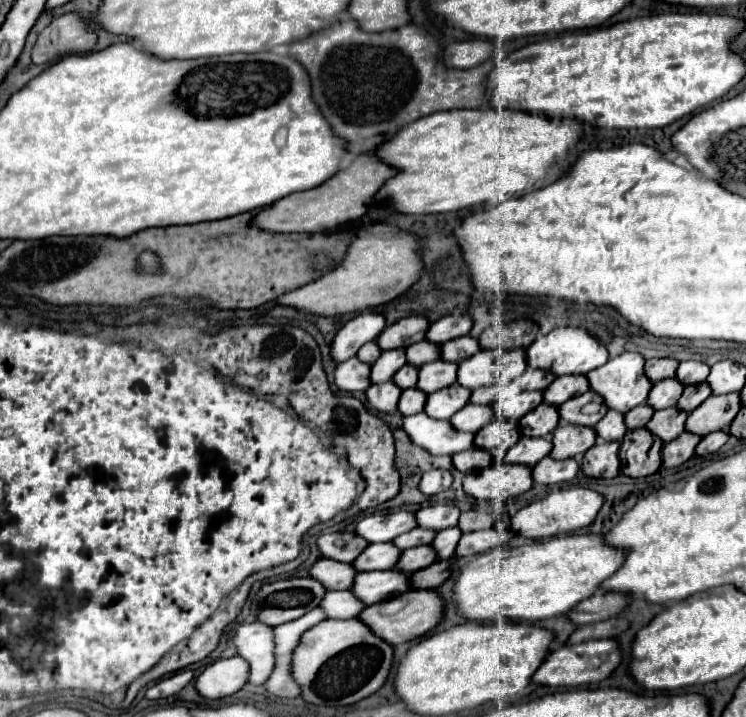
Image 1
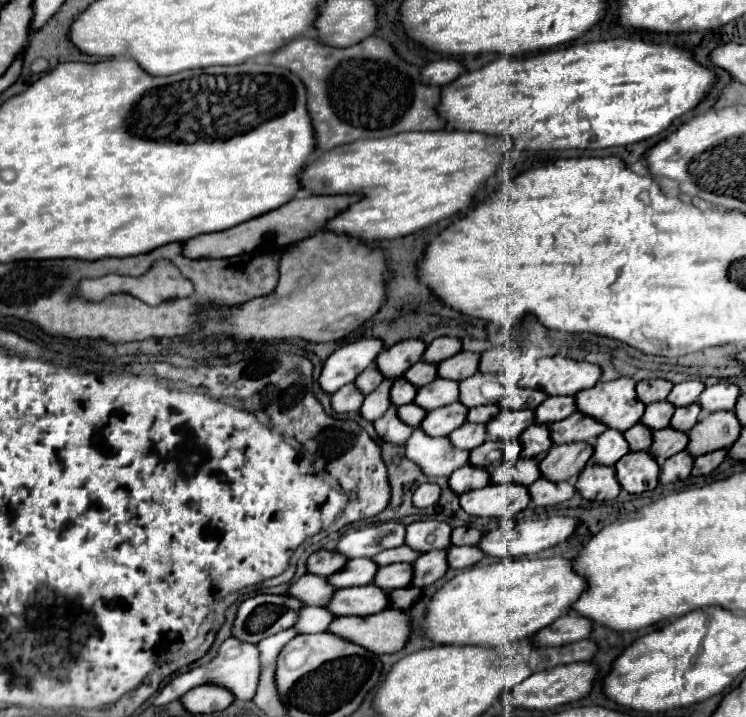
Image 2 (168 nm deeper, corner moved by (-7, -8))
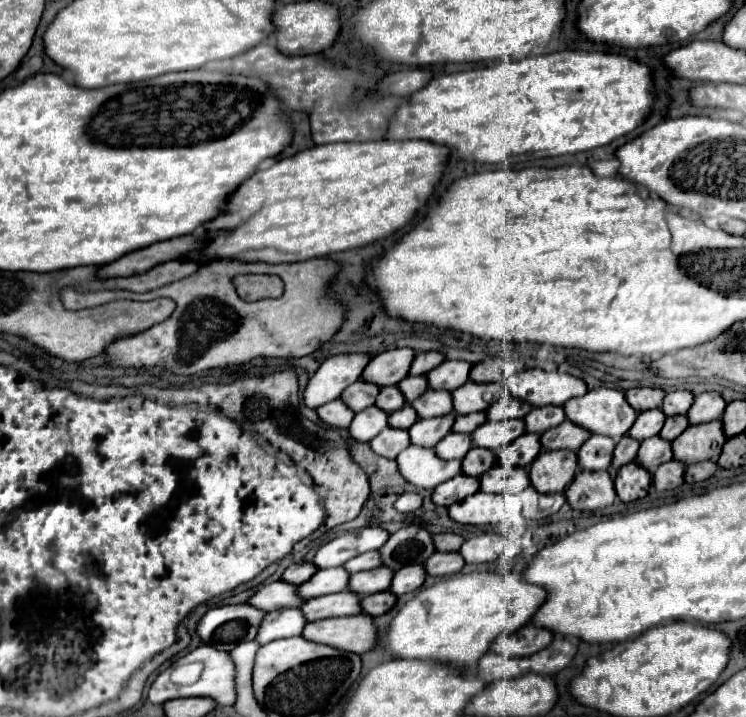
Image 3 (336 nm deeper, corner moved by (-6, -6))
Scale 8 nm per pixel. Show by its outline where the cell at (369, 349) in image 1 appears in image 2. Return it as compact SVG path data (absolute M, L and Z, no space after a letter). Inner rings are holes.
M370 365L370 367L366 367L366 369L356 377L354 385L356 385L356 389L358 389L362 395L368 395L368 393L372 393L372 391L380 385L382 379L384 379L384 377L382 377L380 371L376 369L376 365Z

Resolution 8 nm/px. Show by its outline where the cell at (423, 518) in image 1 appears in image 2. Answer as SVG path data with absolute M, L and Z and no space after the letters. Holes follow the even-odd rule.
M416 521L406 527L404 543L418 553L450 547L450 525L444 521Z

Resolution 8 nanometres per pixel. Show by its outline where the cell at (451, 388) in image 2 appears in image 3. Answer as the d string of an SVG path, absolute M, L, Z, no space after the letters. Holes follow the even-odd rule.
M427 389L421 397L411 401L411 407L417 411L419 417L439 417L453 411L453 397L449 391L435 391Z

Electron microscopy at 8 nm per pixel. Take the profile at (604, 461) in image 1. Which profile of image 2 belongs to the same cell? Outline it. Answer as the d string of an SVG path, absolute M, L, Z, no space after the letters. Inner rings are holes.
M586 465L576 481L576 491L582 495L582 499L610 501L618 497L620 485L612 467Z

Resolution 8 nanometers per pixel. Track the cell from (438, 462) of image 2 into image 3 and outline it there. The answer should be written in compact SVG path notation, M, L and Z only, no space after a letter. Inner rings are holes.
M419 445L403 449L397 457L397 465L403 477L421 489L435 489L439 483L461 473L461 461L443 461L437 457L435 449Z

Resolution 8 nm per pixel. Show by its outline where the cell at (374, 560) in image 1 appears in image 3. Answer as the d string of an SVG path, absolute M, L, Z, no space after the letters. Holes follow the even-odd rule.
M329 567L319 569L309 581L299 585L299 595L303 599L313 599L329 593L339 593L349 587L351 573L345 567Z

